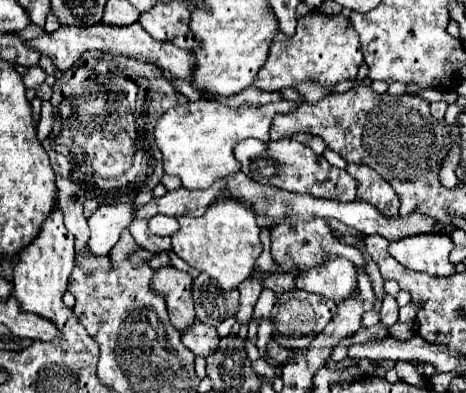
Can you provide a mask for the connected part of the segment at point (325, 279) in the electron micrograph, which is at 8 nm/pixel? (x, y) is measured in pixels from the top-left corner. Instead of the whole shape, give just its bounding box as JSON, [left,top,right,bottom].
[293,257,357,303]

